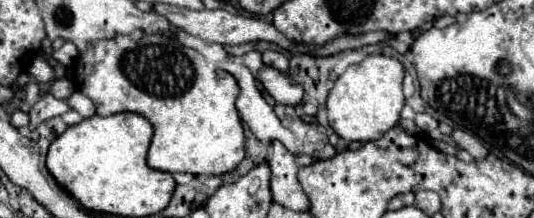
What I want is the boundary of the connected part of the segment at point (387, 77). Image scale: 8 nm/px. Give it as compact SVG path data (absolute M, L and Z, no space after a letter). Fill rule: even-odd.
M367 55L363 63L349 65L345 73L337 77L325 103L331 129L347 141L379 139L399 121L401 107L405 101L401 89L404 74L403 65L387 55Z

